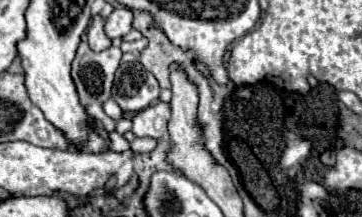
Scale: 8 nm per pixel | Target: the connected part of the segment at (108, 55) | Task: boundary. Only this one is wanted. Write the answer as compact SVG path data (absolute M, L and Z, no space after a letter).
M81 41L77 55L73 59L73 81L77 85L81 103L87 107L87 113L101 121L107 133L115 131L115 121L105 115L101 105L111 97L113 75L121 63L121 49L109 47L101 53L89 49L85 41Z

